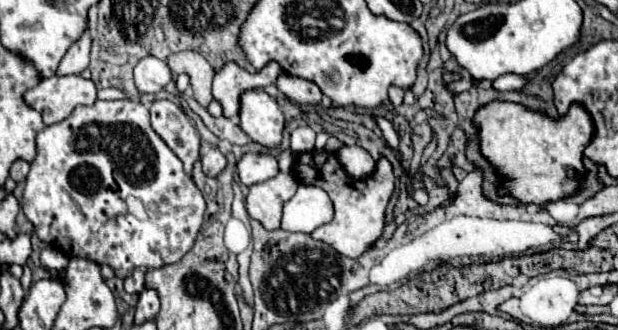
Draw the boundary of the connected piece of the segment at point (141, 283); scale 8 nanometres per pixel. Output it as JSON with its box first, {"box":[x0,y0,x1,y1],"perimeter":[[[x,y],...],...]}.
{"box":[125,267,147,293],"perimeter":[[[139,267],[139,269],[133,271],[131,277],[125,279],[125,291],[127,293],[141,293],[145,289],[145,271],[147,269]]]}

